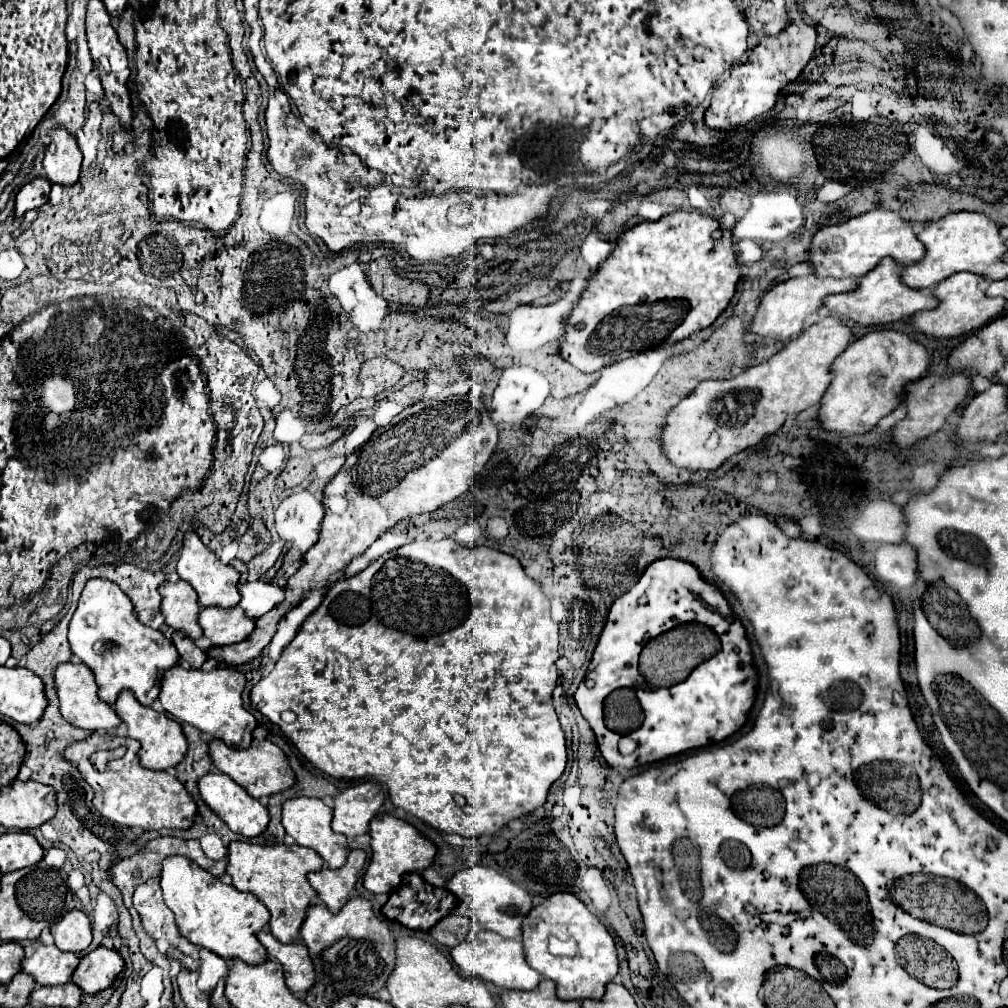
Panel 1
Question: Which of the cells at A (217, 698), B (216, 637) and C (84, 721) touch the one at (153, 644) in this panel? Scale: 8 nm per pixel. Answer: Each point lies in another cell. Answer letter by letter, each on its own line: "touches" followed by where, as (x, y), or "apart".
A: touches (161, 677)
B: apart
C: touches (96, 684)

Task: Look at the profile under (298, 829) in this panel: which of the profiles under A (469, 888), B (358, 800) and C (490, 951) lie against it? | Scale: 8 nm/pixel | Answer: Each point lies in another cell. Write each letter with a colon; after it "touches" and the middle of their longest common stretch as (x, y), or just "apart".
A: apart
B: touches (337, 831)
C: apart

